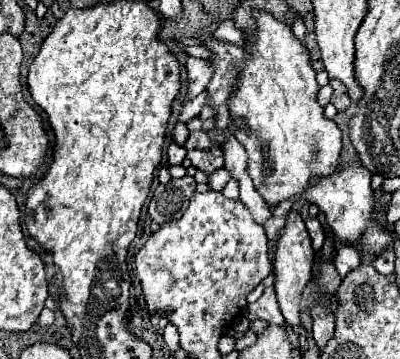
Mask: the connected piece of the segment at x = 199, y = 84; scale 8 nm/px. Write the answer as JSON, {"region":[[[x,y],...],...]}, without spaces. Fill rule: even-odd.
{"region":[[[190,56],[186,60],[186,70],[188,70],[188,94],[184,102],[192,100],[202,90],[206,90],[206,82],[210,82],[210,78],[214,76],[214,66],[210,64],[210,60],[202,60],[202,58]]]}

